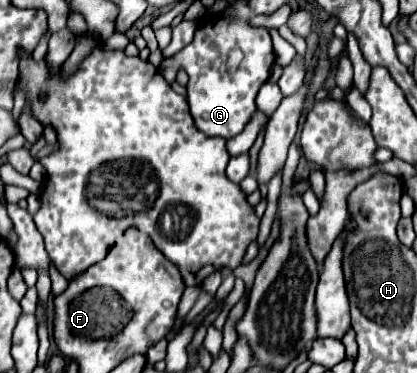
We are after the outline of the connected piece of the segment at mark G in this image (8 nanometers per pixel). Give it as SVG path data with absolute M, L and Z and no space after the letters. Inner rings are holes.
M218 16L210 22L202 22L194 32L194 40L176 56L166 58L160 68L166 82L174 80L178 68L186 70L186 100L190 104L190 114L196 122L196 128L202 134L228 140L240 134L256 112L256 94L260 86L268 80L274 60L276 56L272 50L272 40L266 28L250 26L246 18ZM232 48L240 48L244 52L244 60L240 62L238 70L230 74L226 68L226 58Z

